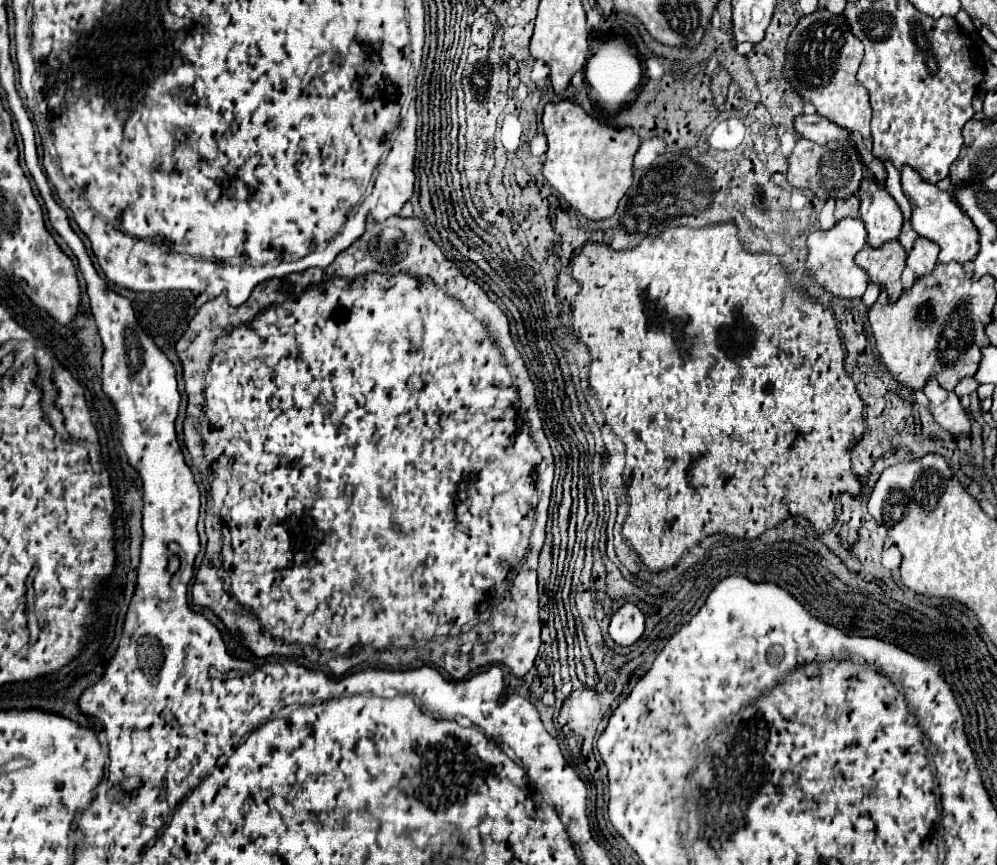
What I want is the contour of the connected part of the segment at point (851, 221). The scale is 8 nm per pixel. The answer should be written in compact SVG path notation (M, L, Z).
M843 218L831 230L817 230L807 238L809 256L805 268L815 280L829 290L833 296L841 298L861 298L869 286L869 276L855 264L855 254L867 244L867 230L859 218Z

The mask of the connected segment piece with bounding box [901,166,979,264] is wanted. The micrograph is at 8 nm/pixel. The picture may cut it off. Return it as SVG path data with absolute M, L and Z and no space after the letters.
M903 168L901 170L901 186L903 186L903 194L909 198L911 208L913 208L913 216L911 216L911 224L915 228L915 232L923 238L931 238L933 242L939 244L941 252L939 252L939 262L947 264L947 262L969 262L979 254L979 232L975 228L975 224L971 222L971 218L959 208L957 200L953 198L951 192L939 190L935 184L927 184L923 182L923 178L919 178L919 174L915 174L915 170L911 168Z

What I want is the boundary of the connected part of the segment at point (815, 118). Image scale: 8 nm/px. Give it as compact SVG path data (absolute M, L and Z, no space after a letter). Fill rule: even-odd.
M801 114L793 120L793 128L797 134L801 134L803 138L807 140L813 140L817 142L819 146L831 142L831 140L843 140L843 142L849 142L849 130L843 130L831 122L827 122L827 118L819 116L819 114L813 114L813 116L807 116L807 114Z

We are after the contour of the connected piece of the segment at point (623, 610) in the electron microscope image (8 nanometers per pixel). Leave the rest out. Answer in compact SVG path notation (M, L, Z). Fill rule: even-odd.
M625 602L619 610L615 610L609 624L609 636L621 646L635 644L641 638L643 630L645 614L633 602Z

